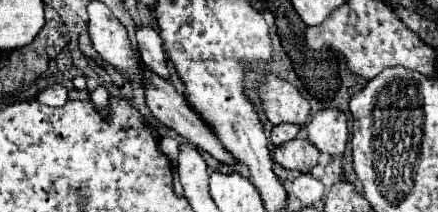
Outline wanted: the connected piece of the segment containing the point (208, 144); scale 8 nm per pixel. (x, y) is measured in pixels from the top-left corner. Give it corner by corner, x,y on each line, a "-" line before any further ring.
145,67
143,69
143,85
145,85
145,103
147,103
149,111
155,115
155,119
159,123
163,123
167,129
171,129
177,135
191,141
195,147
207,151
219,163
227,163
227,165
229,163
239,163
239,161
233,161
233,157
229,157
229,153
225,153
225,149
221,149
221,143
217,141
217,137
213,137
213,133
209,133
209,127
201,121
201,117
197,117
197,113
193,113
193,109
189,109
185,97
181,93
177,93
175,87
167,79
155,75
149,67

